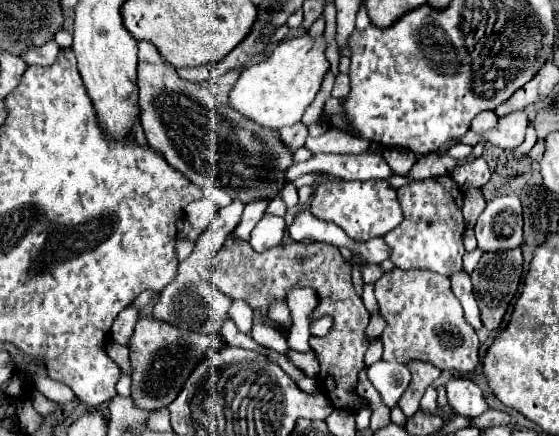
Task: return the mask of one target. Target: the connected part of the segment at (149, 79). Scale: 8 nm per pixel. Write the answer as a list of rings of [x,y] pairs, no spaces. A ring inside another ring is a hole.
[[[140,41],[140,123],[150,147],[160,151],[194,185],[222,187],[232,199],[244,203],[260,199],[260,195],[274,199],[284,185],[284,171],[294,163],[292,153],[280,143],[278,131],[256,127],[228,107],[228,93],[240,71],[228,71],[204,83],[190,83],[176,75],[176,69],[162,59],[152,43]]]

